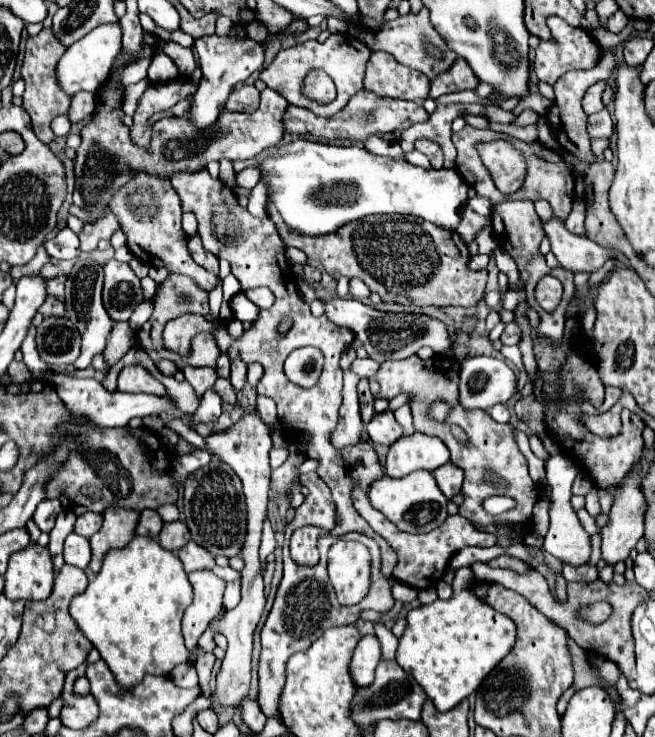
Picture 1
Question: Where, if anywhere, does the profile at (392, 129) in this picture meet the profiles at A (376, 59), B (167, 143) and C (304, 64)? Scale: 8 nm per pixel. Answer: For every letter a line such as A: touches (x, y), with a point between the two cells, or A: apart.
A: touches (392, 97)
B: touches (283, 121)
C: touches (323, 115)

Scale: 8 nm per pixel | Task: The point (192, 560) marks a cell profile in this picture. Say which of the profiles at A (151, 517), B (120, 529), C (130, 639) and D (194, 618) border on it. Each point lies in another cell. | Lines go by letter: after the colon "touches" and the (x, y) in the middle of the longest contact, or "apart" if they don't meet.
A: apart
B: apart
C: touches (182, 563)
D: touches (200, 569)

